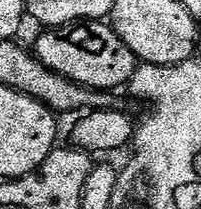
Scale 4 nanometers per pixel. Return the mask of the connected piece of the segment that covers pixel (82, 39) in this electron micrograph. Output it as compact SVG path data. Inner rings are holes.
M83 21L57 29L46 29L32 46L32 54L45 67L52 69L68 81L93 91L117 92L117 87L125 88L136 73L140 61L120 41L113 26L106 21Z

